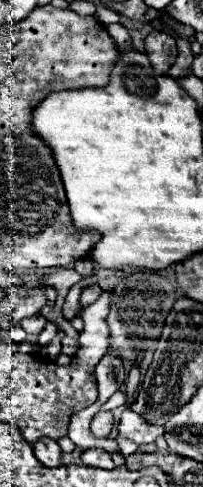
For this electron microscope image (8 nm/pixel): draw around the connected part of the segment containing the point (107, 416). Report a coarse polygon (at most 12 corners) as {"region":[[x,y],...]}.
{"region":[[98,412],[90,428],[96,438],[108,438],[114,428],[112,412]]}

